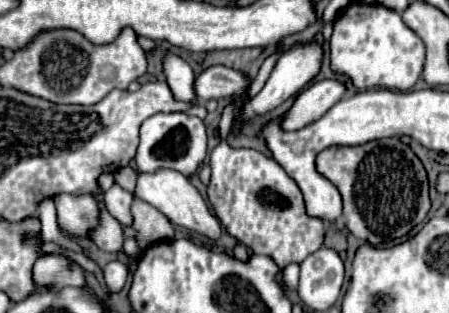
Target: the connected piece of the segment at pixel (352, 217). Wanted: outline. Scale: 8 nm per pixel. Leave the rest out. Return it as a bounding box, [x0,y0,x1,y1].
[315,137,431,245]

